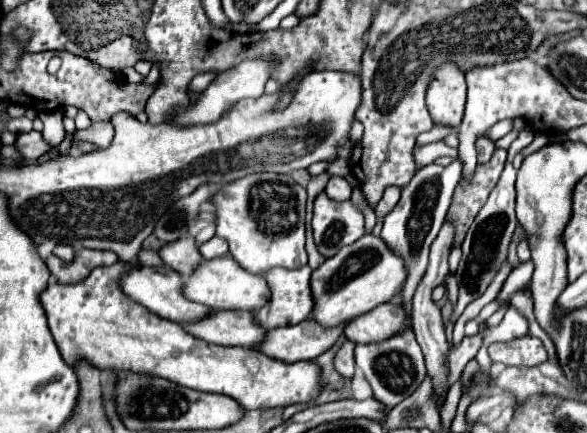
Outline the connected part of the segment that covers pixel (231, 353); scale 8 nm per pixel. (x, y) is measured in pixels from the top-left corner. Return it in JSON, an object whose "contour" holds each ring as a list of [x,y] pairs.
{"contour":[[[131,264],[95,268],[79,284],[55,284],[41,294],[51,334],[67,364],[89,360],[97,368],[135,370],[167,378],[199,392],[217,392],[237,400],[243,410],[307,402],[321,390],[319,366],[313,362],[275,362],[251,348],[223,348],[191,338],[177,322],[159,318],[119,290],[119,278]]]}

